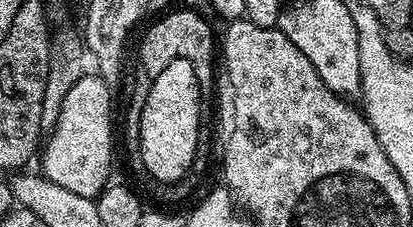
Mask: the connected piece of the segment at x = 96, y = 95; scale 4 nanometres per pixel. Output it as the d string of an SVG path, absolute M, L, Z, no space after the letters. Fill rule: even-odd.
M82 80L69 98L57 105L58 121L46 140L46 149L42 152L41 175L72 190L72 194L97 198L106 188L110 176L110 163L116 154L116 132L110 129L110 99L112 93L95 80Z

